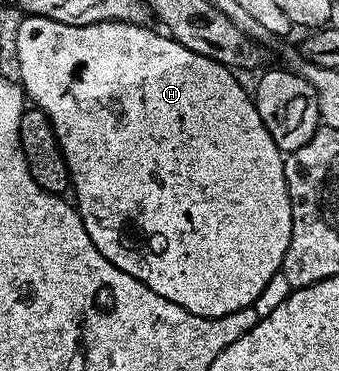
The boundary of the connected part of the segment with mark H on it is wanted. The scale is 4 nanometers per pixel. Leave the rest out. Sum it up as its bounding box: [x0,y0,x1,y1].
[18,16,293,317]

